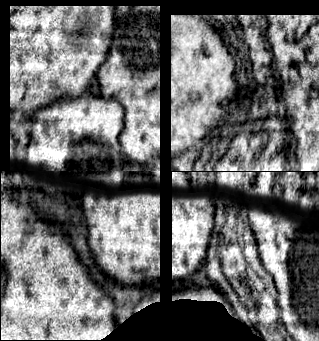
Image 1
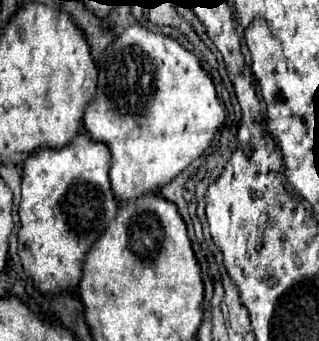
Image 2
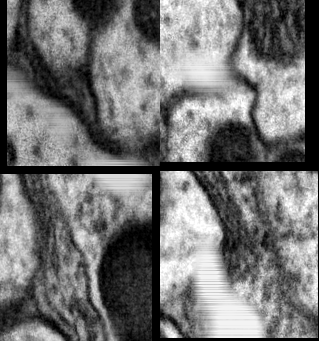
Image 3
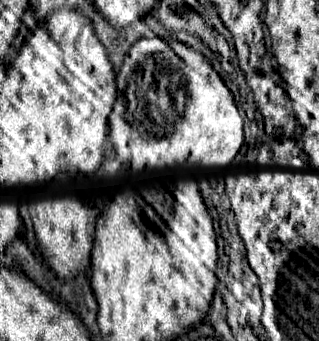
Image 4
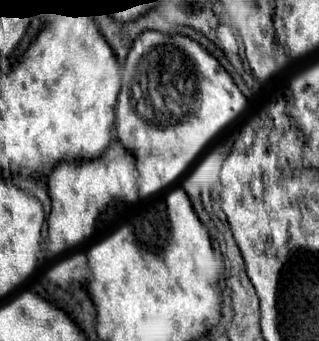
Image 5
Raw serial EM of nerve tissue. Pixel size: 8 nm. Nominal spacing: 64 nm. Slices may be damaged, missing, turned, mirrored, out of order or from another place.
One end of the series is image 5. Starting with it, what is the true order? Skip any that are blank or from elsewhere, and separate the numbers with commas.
5, 4, 3, 2, 1

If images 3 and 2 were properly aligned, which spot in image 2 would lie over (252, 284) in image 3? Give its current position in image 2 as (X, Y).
(255, 168)

